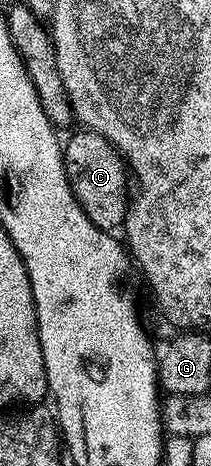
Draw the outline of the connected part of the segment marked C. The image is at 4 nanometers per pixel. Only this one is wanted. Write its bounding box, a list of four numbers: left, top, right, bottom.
[63,128,131,231]

